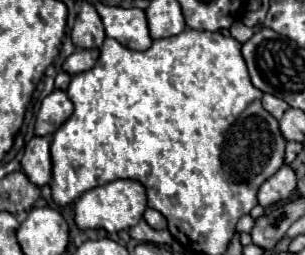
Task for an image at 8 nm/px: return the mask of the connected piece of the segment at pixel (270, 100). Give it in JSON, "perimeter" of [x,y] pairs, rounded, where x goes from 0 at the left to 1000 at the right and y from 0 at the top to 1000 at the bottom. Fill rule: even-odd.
{"perimeter":[[[882,365],[862,373],[862,420],[869,420],[902,467],[921,467],[921,451],[948,427],[948,412],[941,412],[928,388],[908,388],[902,373],[882,373]]]}

